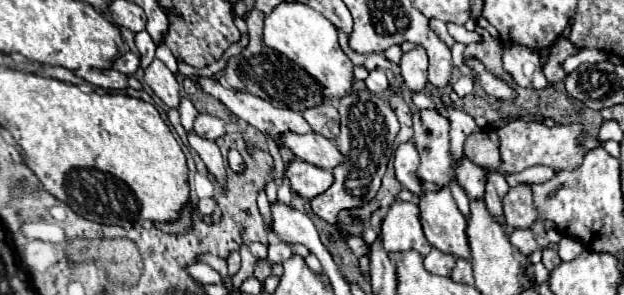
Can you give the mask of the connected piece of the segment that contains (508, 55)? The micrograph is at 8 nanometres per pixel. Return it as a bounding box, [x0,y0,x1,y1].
[503,44,547,88]

